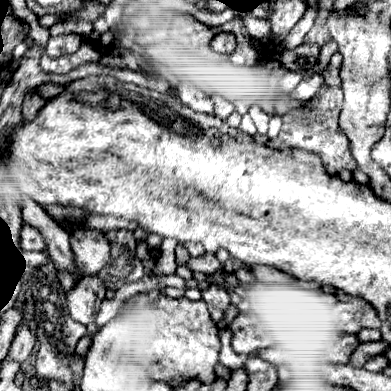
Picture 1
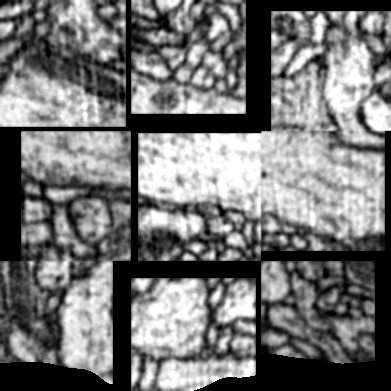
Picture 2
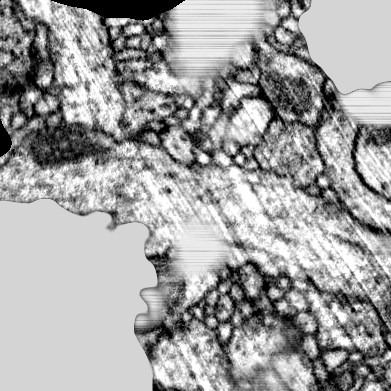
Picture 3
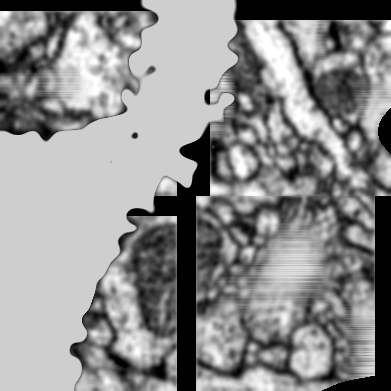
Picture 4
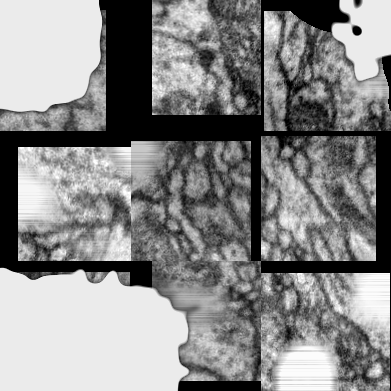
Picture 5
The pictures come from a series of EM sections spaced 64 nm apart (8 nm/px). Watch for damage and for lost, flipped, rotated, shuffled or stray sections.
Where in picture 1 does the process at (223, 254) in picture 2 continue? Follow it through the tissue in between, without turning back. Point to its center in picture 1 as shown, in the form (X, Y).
(217, 299)

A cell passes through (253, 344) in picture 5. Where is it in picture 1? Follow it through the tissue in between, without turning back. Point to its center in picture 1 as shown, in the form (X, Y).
(174, 339)

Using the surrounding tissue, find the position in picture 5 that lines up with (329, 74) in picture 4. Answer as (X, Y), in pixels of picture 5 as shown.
(301, 102)

